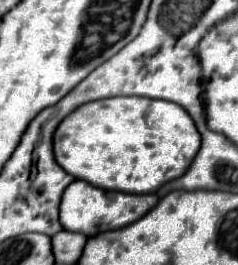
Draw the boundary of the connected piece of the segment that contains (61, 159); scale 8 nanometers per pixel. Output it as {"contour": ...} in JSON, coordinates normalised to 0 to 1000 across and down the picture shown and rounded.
{"contour":[[[462,366],[462,374],[420,374],[420,381],[378,381],[353,389],[345,404],[311,411],[286,442],[269,442],[269,457],[244,472],[244,487],[227,494],[227,600],[235,615],[294,653],[319,675],[370,683],[395,706],[445,713],[445,721],[513,721],[513,728],[647,728],[664,706],[681,706],[697,683],[723,683],[739,668],[756,668],[756,653],[773,653],[790,638],[790,623],[807,615],[807,600],[824,592],[840,562],[840,502],[815,472],[815,457],[782,434],[782,419],[748,396],[723,396],[706,381],[672,381],[672,374],[622,374],[622,366]]]}

